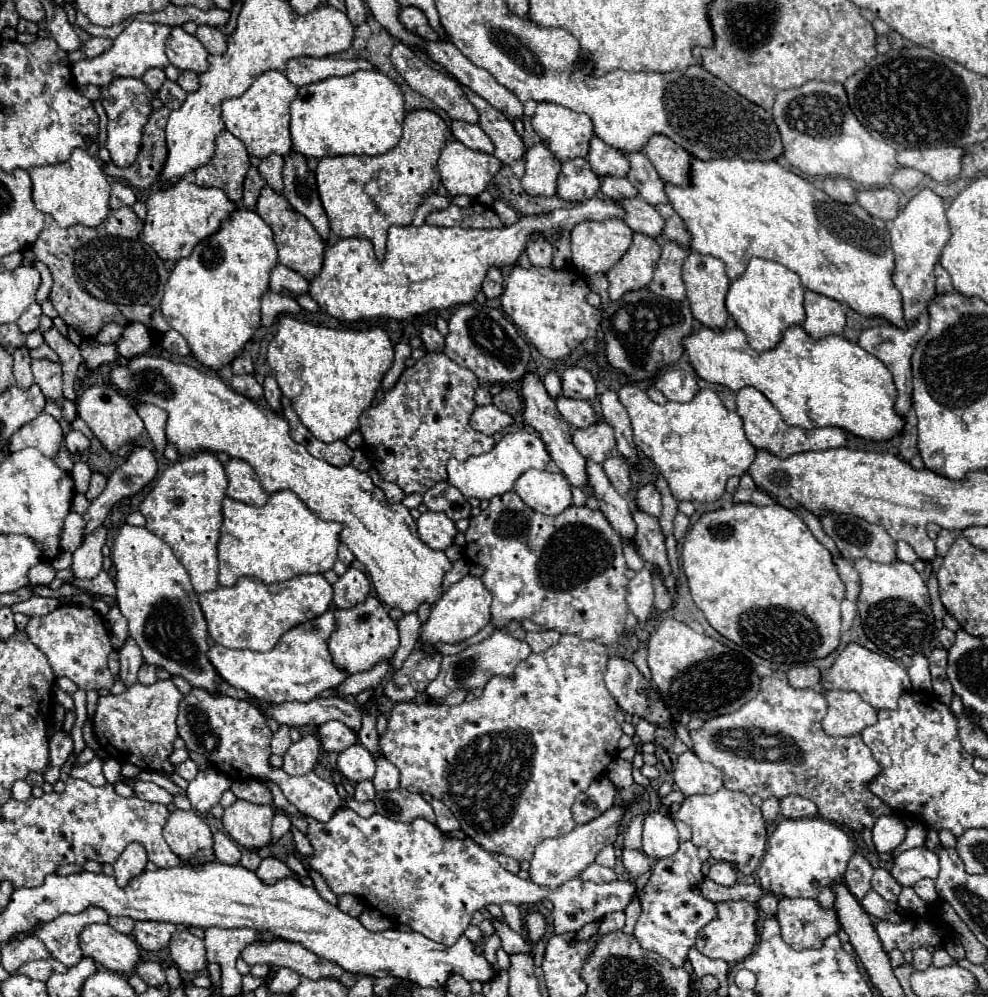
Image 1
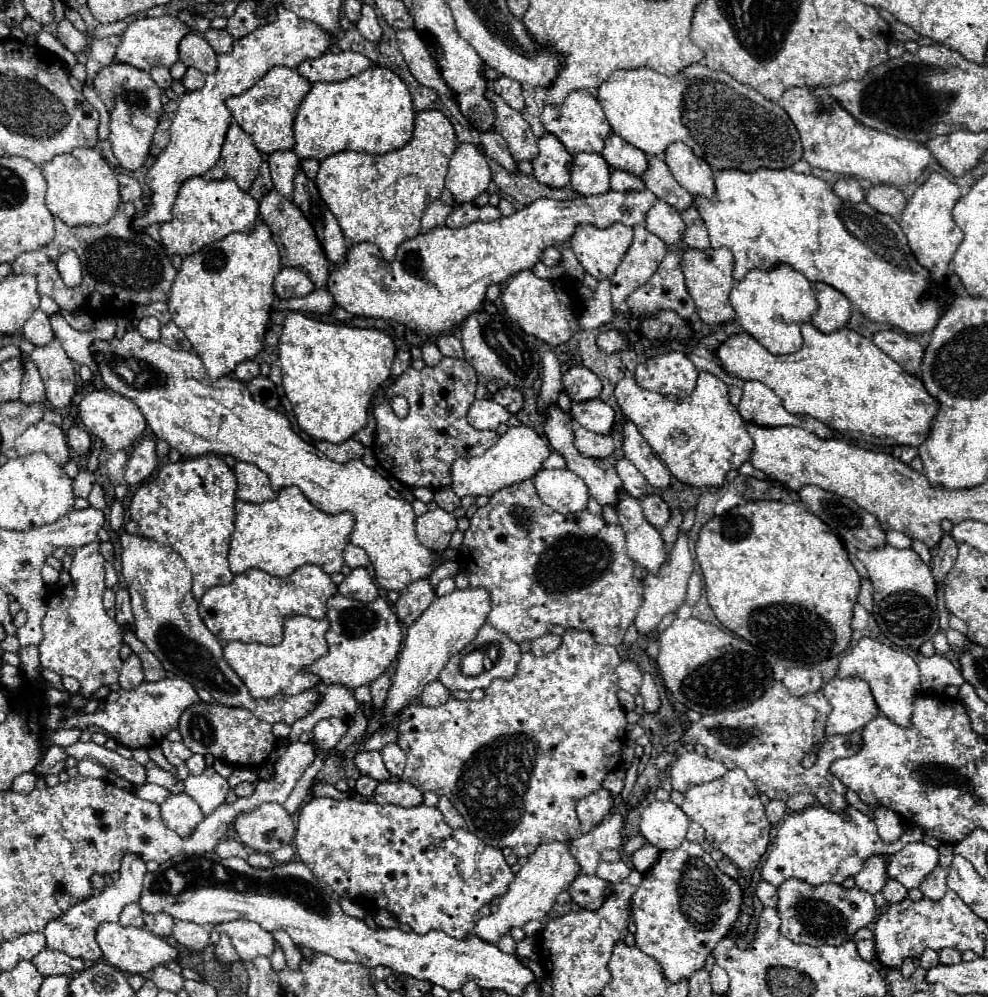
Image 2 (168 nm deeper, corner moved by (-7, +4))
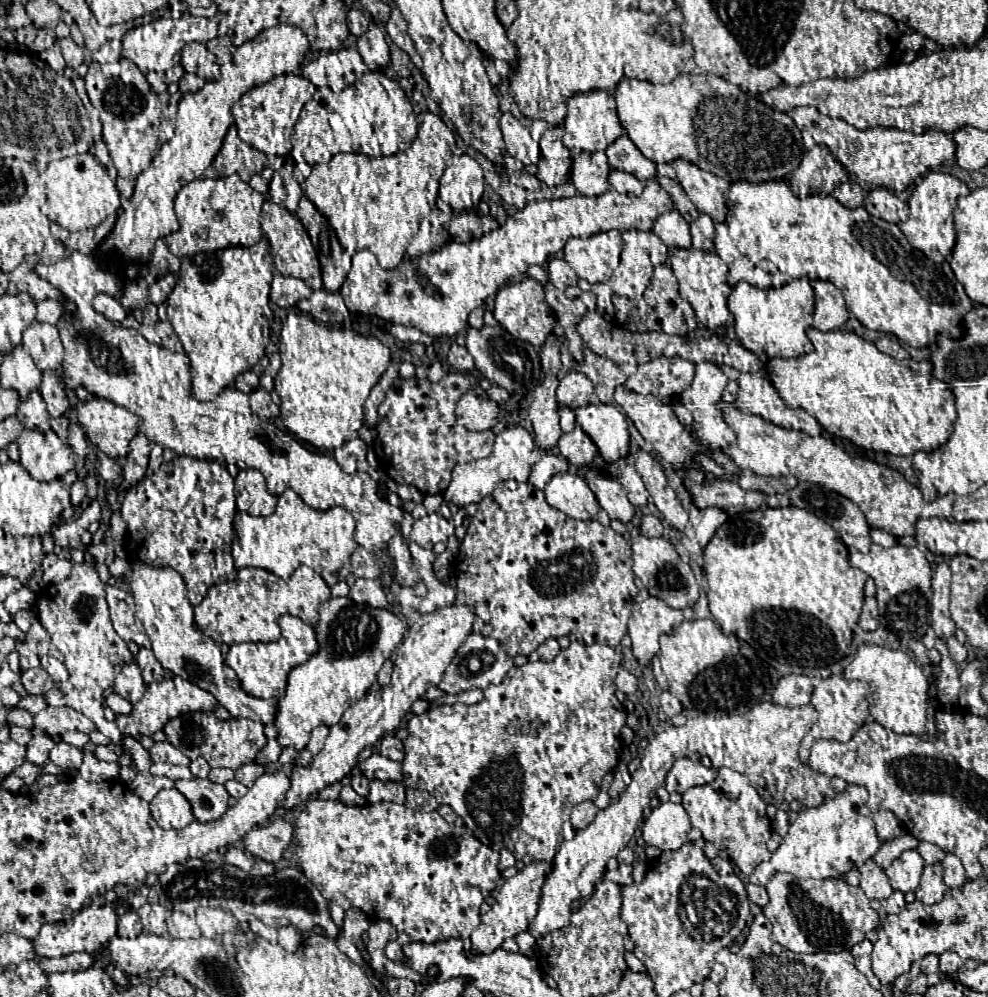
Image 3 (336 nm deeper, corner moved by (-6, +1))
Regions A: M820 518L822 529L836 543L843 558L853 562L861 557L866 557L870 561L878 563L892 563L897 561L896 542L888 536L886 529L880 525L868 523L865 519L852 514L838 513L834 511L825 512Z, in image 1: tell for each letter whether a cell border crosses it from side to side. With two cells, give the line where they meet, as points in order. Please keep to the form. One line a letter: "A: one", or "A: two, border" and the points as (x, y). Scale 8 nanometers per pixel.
A: one

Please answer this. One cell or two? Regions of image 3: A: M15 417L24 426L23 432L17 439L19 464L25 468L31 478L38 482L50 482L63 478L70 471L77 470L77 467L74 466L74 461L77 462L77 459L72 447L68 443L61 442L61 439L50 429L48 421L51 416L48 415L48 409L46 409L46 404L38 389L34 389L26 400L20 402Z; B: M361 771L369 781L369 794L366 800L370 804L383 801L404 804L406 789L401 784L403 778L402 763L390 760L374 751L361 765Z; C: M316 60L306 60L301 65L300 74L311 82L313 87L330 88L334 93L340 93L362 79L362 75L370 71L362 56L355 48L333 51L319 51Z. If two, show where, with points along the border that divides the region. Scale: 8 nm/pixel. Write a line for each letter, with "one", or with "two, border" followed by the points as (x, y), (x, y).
A: two, border (24, 429), (35, 428), (38, 431), (50, 429)
B: two, border (369, 781), (375, 778), (383, 781), (400, 782)
C: one

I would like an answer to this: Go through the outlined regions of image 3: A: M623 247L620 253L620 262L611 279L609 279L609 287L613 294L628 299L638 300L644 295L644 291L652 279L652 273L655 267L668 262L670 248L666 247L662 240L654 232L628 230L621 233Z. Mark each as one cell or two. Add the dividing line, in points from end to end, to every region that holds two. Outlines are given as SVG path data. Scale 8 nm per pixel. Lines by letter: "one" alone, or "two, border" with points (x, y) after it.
A: one

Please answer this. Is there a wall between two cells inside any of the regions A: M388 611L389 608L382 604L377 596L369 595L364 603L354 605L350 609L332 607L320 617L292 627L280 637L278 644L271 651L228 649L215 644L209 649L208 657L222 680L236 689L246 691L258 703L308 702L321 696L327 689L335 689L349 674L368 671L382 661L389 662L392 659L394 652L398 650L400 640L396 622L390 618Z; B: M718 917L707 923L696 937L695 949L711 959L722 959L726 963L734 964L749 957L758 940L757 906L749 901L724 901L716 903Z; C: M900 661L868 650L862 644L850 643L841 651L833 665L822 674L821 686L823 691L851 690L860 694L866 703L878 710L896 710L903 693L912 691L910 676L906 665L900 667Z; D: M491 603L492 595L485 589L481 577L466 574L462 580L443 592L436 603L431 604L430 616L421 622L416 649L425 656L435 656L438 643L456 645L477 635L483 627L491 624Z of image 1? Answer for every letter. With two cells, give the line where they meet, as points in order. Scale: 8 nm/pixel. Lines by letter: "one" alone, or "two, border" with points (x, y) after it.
A: two, border (332, 609), (335, 627), (327, 637), (327, 650), (331, 660), (339, 668), (349, 673)
B: one
C: one
D: one

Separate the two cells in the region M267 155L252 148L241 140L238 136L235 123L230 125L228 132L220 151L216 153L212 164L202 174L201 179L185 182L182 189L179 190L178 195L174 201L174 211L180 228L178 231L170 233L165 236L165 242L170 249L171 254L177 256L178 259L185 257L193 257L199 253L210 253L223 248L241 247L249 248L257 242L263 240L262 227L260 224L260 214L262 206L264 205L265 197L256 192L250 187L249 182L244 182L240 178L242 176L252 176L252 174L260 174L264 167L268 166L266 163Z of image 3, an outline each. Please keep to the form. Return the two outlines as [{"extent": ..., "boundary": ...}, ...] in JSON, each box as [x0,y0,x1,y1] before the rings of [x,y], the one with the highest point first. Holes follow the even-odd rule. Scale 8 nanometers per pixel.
[{"extent":[202,123,267,178],"boundary":[[[235,123],[230,125],[220,151],[216,153],[212,164],[202,174],[202,178],[222,178],[232,174],[252,176],[260,174],[266,163],[267,155],[252,148],[238,136]]]},{"extent":[165,174,265,259],"boundary":[[[238,174],[222,178],[204,177],[183,183],[174,201],[174,211],[180,228],[165,236],[171,254],[182,259],[223,248],[249,248],[262,241],[260,214],[265,199]]]}]

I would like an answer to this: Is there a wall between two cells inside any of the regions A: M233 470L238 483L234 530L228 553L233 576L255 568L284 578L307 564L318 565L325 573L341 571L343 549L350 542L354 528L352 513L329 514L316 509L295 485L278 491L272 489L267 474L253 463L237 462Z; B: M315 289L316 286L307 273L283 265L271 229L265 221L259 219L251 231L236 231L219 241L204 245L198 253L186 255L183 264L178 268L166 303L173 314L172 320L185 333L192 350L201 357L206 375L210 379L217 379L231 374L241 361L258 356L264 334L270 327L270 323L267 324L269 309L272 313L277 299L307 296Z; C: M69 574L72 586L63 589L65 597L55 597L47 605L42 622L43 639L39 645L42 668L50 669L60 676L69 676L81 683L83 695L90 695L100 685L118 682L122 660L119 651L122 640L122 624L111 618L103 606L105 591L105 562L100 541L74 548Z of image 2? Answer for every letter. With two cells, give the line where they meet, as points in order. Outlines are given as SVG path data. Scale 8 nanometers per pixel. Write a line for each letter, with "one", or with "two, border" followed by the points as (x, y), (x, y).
A: two, border (277, 491), (275, 496), (269, 500), (251, 501), (241, 498), (237, 500)
B: two, border (284, 266), (276, 273), (273, 279), (273, 289), (277, 298)
C: one

